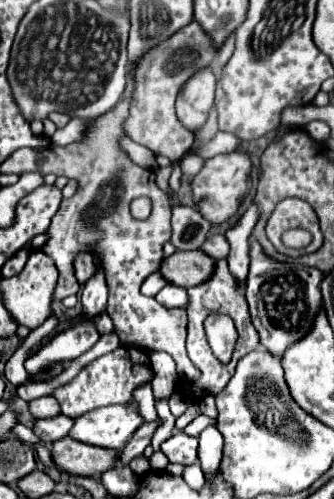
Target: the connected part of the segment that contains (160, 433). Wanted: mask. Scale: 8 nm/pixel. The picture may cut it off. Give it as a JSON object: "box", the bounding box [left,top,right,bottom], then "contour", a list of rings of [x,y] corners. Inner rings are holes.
{"box":[151,400,176,451],"contour":[[[168,400],[158,402],[158,404],[156,404],[156,410],[158,410],[158,416],[160,416],[160,426],[156,428],[154,438],[151,440],[151,445],[153,446],[154,451],[160,449],[160,444],[162,444],[168,436],[172,436],[174,420],[176,420],[176,418],[172,416],[172,412],[168,410]]]}

